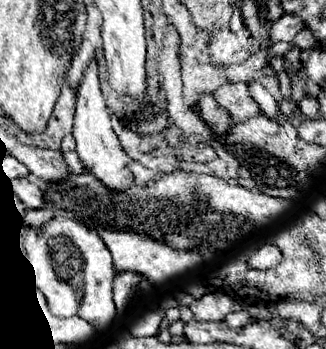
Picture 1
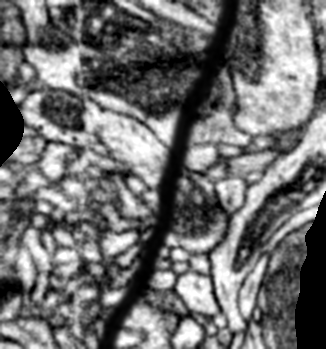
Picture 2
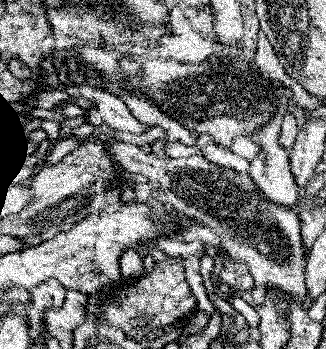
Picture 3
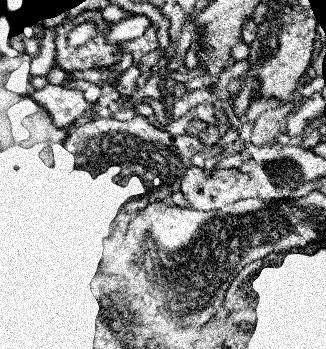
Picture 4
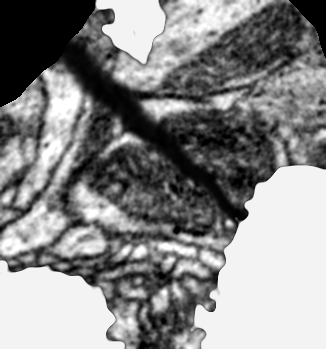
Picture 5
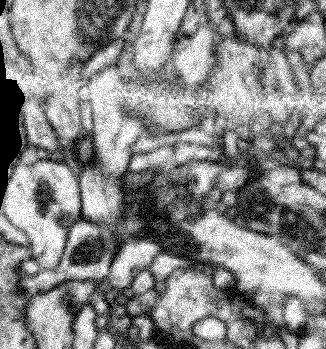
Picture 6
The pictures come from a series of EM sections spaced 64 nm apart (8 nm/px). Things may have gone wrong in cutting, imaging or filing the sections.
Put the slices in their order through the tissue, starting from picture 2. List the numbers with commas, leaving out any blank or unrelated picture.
2, 4, 5, 3, 6, 1

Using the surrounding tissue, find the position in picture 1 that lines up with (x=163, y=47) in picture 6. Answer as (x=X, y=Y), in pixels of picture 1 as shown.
(x=136, y=48)

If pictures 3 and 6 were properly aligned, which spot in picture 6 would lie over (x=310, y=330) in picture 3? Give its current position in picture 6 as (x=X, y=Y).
(x=45, y=310)

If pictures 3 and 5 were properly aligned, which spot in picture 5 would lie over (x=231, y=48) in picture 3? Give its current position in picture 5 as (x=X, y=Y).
(x=265, y=119)

